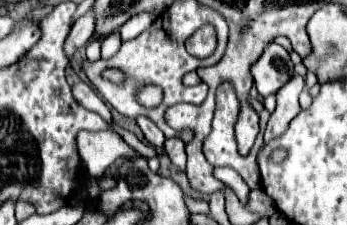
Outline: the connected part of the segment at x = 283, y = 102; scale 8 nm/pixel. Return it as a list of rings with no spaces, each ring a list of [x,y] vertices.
[[[293,74],[289,78],[289,82],[277,92],[277,108],[269,118],[267,130],[265,130],[265,142],[269,138],[277,138],[285,132],[285,126],[289,126],[289,122],[299,114],[299,94],[305,88],[305,80],[301,74]]]

